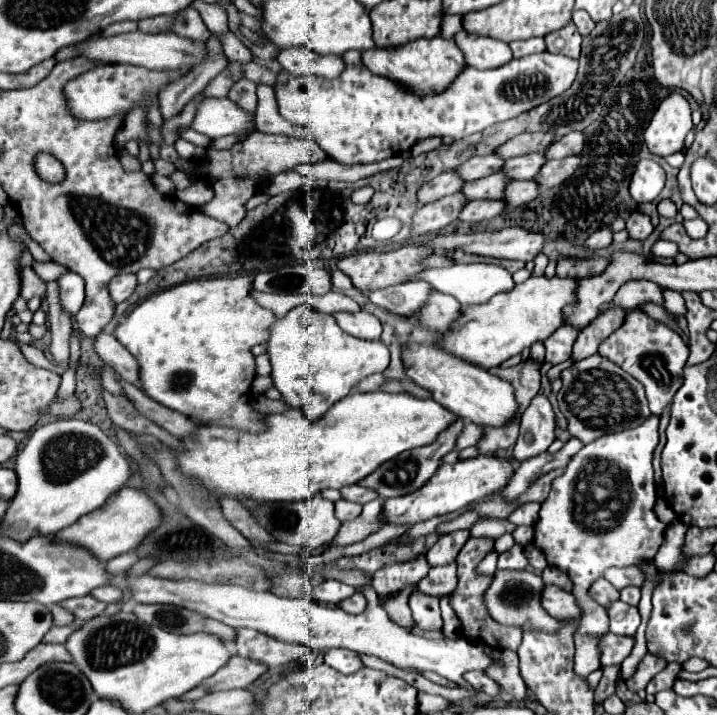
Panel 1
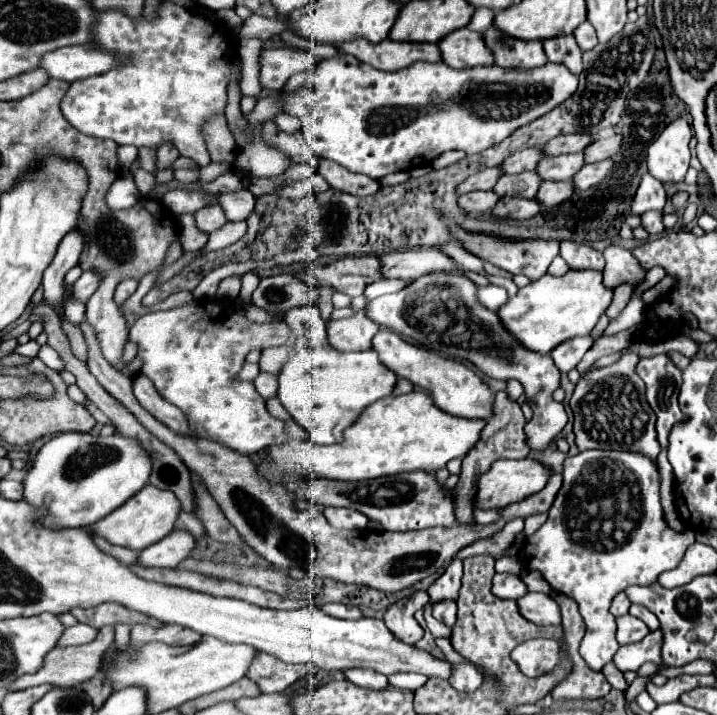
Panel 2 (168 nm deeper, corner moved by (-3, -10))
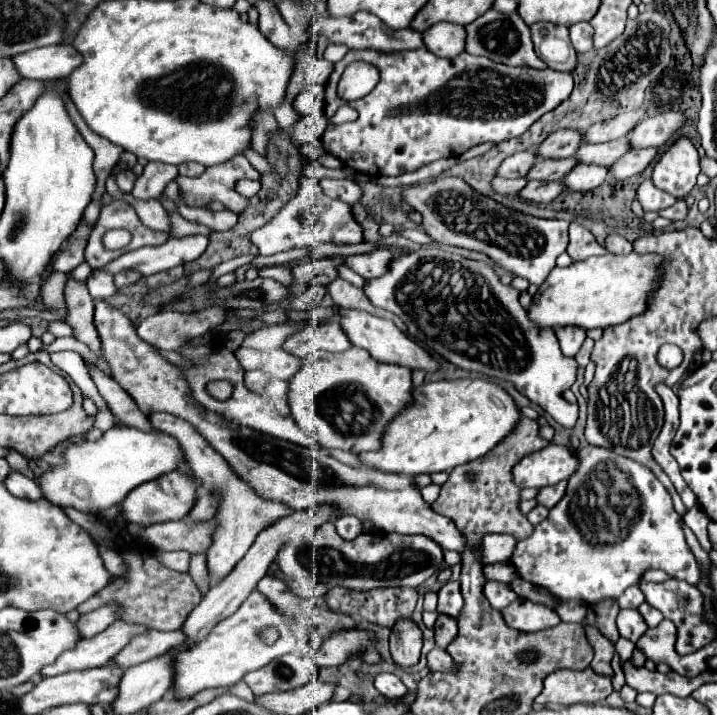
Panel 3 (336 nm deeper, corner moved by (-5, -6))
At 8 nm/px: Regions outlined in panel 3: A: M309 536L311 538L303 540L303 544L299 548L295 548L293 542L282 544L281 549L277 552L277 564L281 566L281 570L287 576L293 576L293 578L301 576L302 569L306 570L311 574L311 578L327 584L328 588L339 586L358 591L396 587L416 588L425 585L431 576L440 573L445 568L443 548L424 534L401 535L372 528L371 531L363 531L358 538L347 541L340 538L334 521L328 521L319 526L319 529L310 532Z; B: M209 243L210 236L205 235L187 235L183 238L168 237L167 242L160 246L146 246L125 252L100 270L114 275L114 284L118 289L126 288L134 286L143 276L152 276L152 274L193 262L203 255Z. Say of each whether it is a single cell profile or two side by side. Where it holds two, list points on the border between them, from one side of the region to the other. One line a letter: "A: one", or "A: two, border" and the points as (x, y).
A: one
B: two, border (114, 275), (120, 271), (133, 269), (141, 276)

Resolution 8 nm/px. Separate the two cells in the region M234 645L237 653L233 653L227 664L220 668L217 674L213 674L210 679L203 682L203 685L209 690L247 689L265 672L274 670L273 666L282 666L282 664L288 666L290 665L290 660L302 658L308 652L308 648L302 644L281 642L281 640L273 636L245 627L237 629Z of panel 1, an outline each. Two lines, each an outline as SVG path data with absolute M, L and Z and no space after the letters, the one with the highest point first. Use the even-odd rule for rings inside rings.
M245 627L237 629L234 645L239 656L264 663L270 671L274 670L273 666L288 666L290 660L302 658L308 652L302 644L281 642L273 636Z
M233 653L227 664L204 681L203 685L211 691L247 689L267 671L270 669L266 664Z

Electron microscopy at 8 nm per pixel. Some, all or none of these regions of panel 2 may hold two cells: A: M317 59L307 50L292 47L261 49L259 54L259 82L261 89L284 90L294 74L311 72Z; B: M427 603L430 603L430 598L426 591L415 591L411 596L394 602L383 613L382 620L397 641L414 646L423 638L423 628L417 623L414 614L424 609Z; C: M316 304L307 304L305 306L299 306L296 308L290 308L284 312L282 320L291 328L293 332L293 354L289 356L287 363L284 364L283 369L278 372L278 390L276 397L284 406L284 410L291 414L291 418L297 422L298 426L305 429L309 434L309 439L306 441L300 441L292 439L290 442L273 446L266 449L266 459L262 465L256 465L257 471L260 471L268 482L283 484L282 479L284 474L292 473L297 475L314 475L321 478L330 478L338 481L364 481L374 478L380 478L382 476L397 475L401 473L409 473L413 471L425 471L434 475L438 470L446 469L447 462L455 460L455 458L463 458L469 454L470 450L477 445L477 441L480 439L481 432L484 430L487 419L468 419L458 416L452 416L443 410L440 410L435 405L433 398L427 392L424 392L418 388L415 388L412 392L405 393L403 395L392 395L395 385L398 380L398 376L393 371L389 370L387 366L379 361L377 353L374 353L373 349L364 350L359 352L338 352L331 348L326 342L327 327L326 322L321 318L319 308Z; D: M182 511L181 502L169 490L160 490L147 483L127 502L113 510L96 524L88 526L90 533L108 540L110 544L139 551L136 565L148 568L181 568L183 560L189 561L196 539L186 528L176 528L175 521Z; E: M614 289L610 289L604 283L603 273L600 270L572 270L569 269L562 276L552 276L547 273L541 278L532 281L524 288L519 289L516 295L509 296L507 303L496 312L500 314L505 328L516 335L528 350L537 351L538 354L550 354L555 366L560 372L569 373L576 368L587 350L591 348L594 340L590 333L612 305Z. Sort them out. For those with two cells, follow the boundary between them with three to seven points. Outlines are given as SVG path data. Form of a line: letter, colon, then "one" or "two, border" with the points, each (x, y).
A: one
B: one
C: two, border (391, 395), (386, 395), (374, 401), (343, 432), (342, 441), (320, 444), (309, 440)
D: two, border (176, 528), (157, 540), (139, 551)
E: two, border (588, 335), (565, 339), (555, 345), (550, 350), (550, 353)

